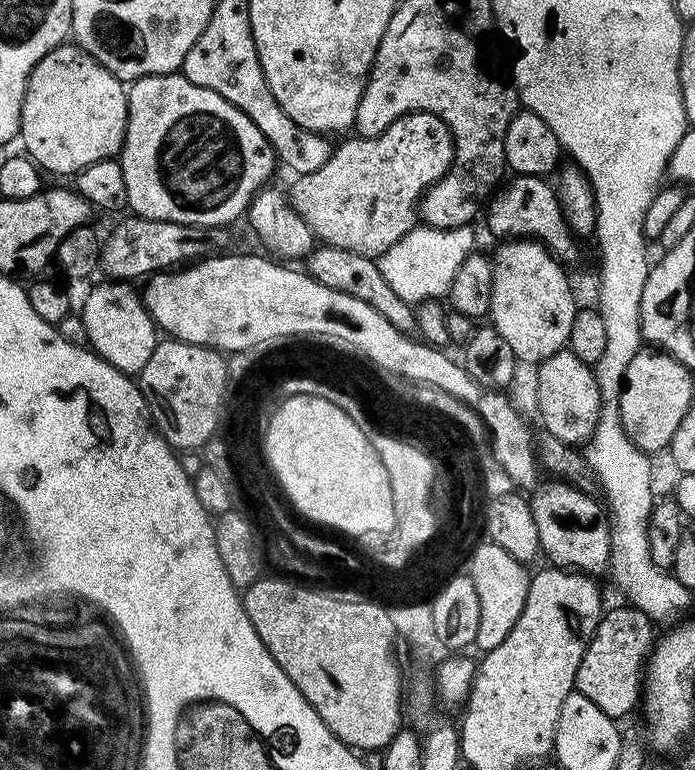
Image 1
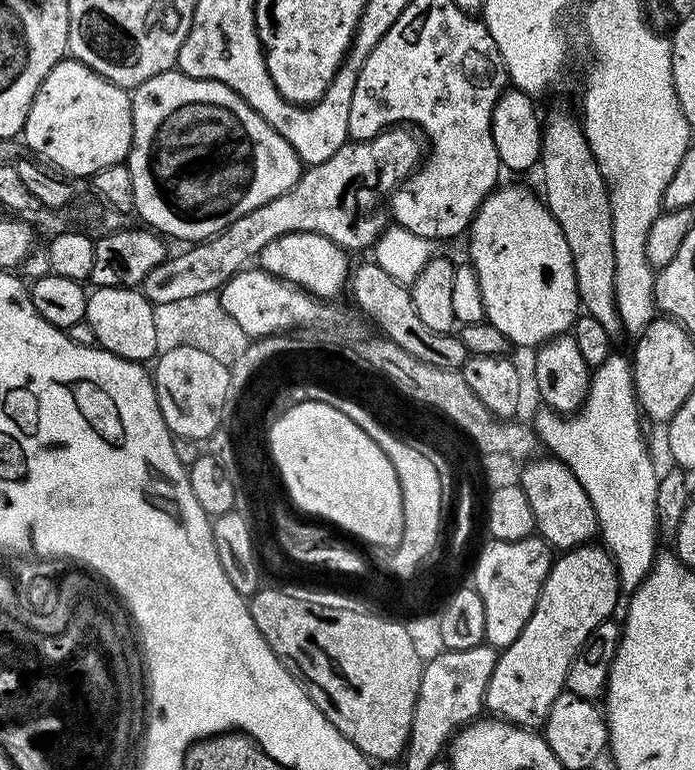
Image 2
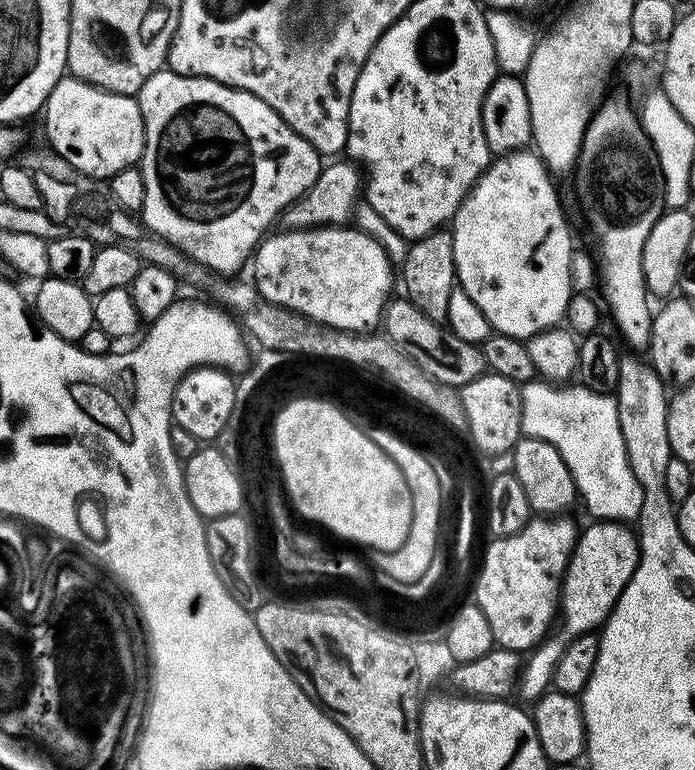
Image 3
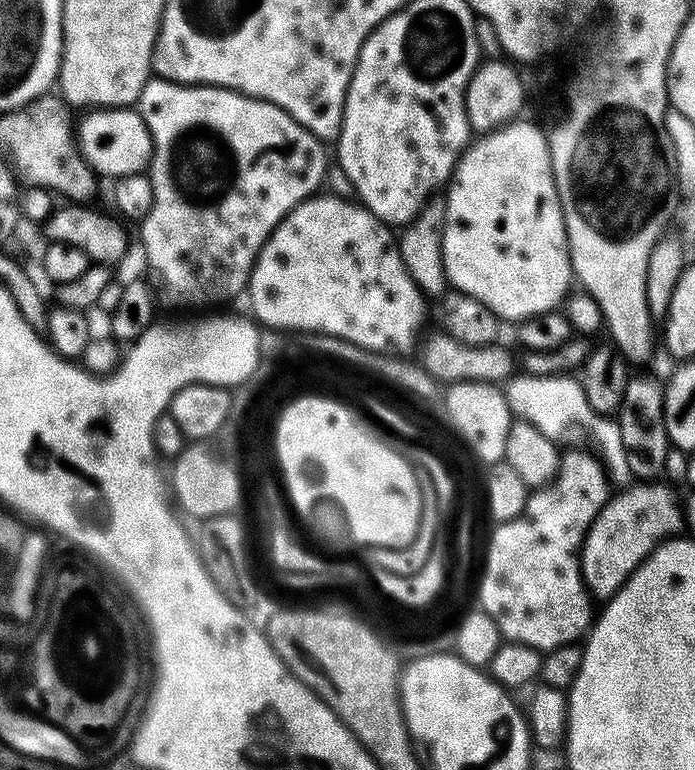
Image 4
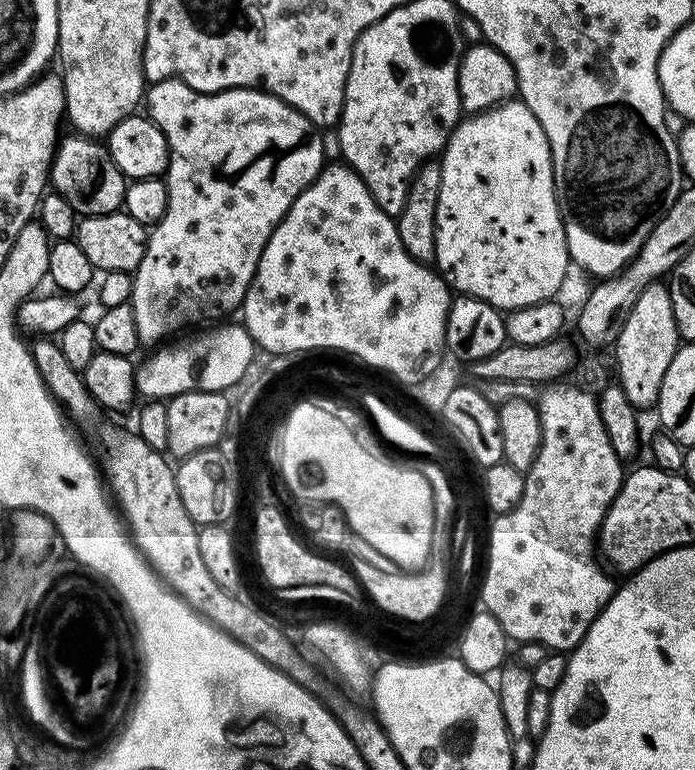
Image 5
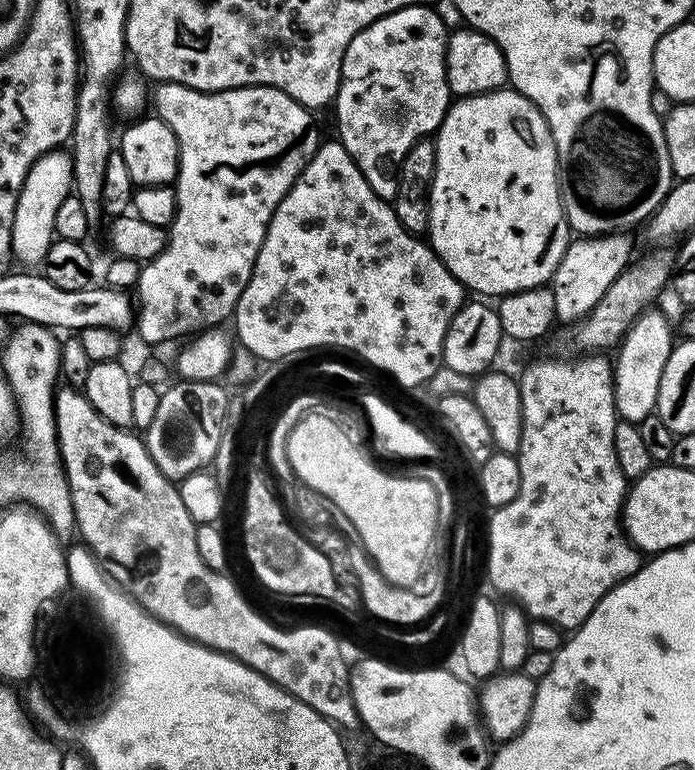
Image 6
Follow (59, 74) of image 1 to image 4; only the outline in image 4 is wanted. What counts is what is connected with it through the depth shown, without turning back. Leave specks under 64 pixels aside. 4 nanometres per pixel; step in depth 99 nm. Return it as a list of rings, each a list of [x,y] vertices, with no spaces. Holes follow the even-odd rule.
[[[104,108],[92,110],[84,121],[78,124],[80,151],[88,159],[88,164],[101,177],[119,178],[143,173],[154,156],[152,136],[144,124],[139,111],[128,108]]]

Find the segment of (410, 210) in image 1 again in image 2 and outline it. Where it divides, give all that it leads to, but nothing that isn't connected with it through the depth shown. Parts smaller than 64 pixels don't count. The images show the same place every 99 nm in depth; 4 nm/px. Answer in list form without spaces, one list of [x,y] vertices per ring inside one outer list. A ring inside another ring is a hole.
[[[393,126],[385,128],[374,138],[369,140],[352,140],[344,144],[338,154],[326,158],[326,162],[305,167],[300,173],[298,182],[290,186],[278,198],[250,210],[250,214],[242,214],[242,218],[226,226],[218,235],[206,241],[193,243],[185,252],[177,256],[169,255],[160,265],[154,266],[146,274],[142,283],[142,291],[152,305],[164,302],[179,301],[195,295],[217,292],[224,287],[224,283],[239,272],[245,271],[259,257],[260,252],[274,238],[282,238],[286,234],[295,232],[313,232],[330,238],[339,248],[355,254],[359,248],[371,249],[376,240],[390,224],[389,200],[393,192],[420,167],[426,148],[421,137],[411,127]]]

